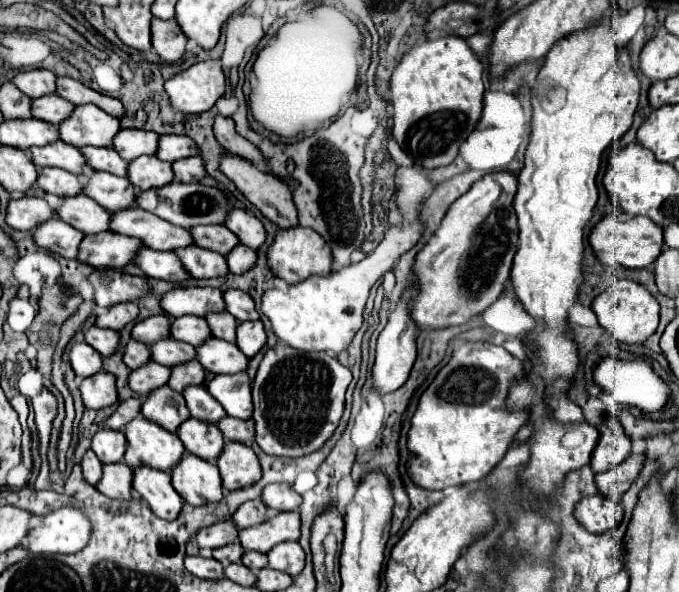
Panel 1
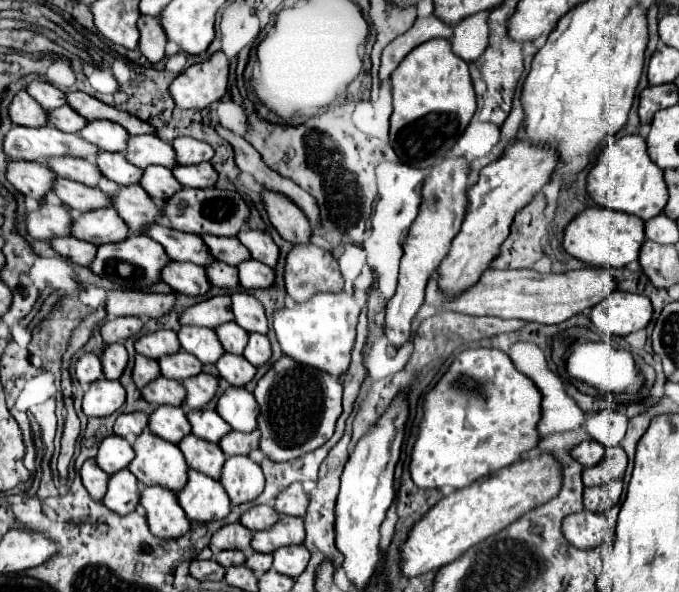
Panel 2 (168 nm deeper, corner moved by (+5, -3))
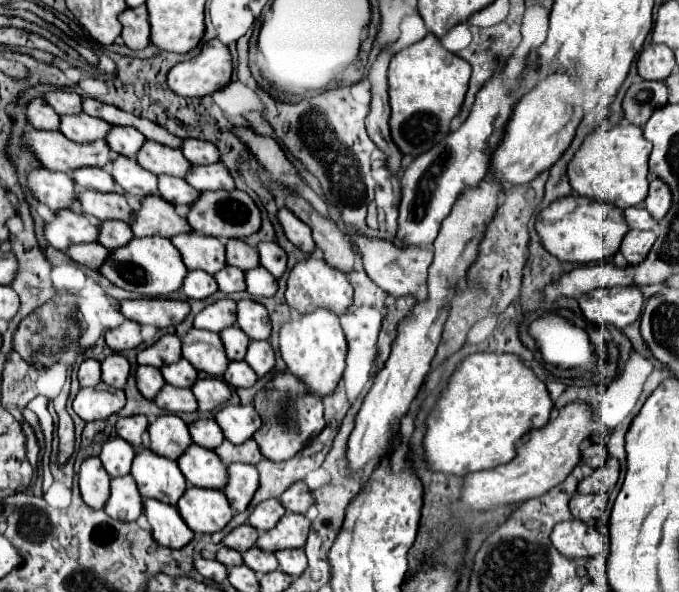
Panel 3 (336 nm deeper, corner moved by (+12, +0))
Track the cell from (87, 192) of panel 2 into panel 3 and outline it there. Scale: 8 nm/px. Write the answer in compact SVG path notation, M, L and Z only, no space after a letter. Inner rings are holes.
M84 191L76 195L76 201L82 207L84 215L92 215L96 219L132 219L132 207L120 193L100 193L100 191Z

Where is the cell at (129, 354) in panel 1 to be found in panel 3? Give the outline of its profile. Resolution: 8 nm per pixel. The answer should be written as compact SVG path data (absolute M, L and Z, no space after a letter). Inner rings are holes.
M142 365L136 369L136 387L146 399L152 399L160 391L162 385L164 385L164 377L160 369L142 367Z

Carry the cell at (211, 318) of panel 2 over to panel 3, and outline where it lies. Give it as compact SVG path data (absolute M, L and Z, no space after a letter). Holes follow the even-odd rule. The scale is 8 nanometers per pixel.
M230 297L210 303L194 317L194 327L208 329L214 333L220 333L222 329L226 329L234 323L236 323L236 303Z

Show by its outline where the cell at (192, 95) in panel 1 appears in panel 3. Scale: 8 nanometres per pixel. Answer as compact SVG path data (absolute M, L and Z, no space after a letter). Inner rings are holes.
M218 39L204 43L200 55L174 65L168 73L168 87L180 97L206 97L228 85L232 57Z

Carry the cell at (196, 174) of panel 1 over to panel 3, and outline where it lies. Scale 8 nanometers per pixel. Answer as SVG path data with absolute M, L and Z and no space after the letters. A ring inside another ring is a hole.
M222 163L194 165L188 171L188 175L184 177L184 181L198 191L206 191L206 189L210 189L210 191L218 191L218 189L232 191L234 189L234 181Z

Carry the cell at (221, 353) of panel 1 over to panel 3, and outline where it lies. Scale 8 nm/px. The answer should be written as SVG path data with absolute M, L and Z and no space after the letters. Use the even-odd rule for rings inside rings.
M230 361L224 373L224 381L232 387L250 387L256 383L256 373L248 367L246 361Z

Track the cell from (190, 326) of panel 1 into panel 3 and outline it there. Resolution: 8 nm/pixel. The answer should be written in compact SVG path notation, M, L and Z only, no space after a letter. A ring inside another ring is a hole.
M190 329L182 337L182 355L198 369L208 375L222 377L228 365L228 357L224 353L224 345L218 333L210 333L204 329Z

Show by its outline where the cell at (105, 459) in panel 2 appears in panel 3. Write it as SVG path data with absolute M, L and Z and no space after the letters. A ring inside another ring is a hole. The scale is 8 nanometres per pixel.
M116 437L110 443L104 443L104 449L100 451L98 457L110 477L122 477L130 473L130 465L134 459L134 447L128 441Z

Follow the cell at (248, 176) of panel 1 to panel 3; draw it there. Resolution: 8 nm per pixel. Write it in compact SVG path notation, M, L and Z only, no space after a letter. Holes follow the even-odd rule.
M280 207L278 209L278 223L284 229L284 235L302 251L312 253L314 251L314 239L312 239L312 231L306 227L306 223L302 223L290 209Z

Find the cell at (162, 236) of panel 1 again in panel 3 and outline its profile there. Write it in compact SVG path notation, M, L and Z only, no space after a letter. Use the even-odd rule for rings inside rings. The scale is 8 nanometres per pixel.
M180 233L170 237L172 245L178 247L182 261L188 269L202 269L210 275L220 271L226 265L224 259L224 241L216 237L204 237L200 233Z

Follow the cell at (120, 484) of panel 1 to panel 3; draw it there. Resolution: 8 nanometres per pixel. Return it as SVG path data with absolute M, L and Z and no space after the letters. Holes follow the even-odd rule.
M132 475L116 477L110 481L110 497L104 505L104 511L112 519L120 521L136 521L142 513L142 497L136 489L136 481Z

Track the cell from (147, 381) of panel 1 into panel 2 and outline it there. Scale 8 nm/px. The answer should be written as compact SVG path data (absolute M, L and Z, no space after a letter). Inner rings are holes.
M157 378L155 382L147 384L143 390L141 390L143 398L153 404L153 406L163 406L163 404L169 404L169 406L181 406L183 404L183 398L185 398L185 388L181 382L177 380L169 380L169 378Z

